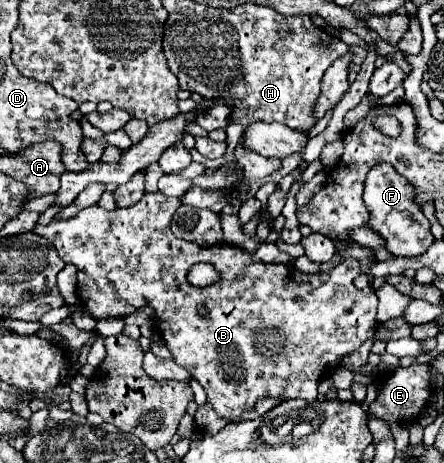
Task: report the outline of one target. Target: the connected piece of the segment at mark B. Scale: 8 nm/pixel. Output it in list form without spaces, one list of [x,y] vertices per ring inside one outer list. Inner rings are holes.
[[[156,192],[156,194],[144,194],[142,200],[130,208],[116,208],[112,212],[100,208],[100,206],[90,206],[90,208],[84,208],[82,212],[78,212],[74,218],[70,220],[54,220],[50,222],[48,226],[36,226],[34,232],[38,232],[40,236],[48,238],[60,258],[64,262],[70,262],[70,264],[76,264],[78,268],[78,296],[82,300],[82,304],[86,306],[86,310],[98,320],[98,318],[106,318],[106,316],[128,316],[132,314],[134,310],[142,308],[142,306],[150,306],[156,314],[156,328],[162,332],[162,338],[164,342],[168,344],[168,350],[172,352],[172,358],[176,360],[178,366],[186,368],[206,390],[206,396],[208,396],[208,404],[212,404],[212,408],[216,410],[216,414],[220,414],[220,418],[228,420],[228,422],[240,422],[242,416],[244,416],[244,410],[254,410],[254,404],[260,400],[260,398],[284,398],[284,400],[292,400],[292,398],[302,398],[306,402],[314,402],[316,396],[318,396],[318,382],[324,378],[326,370],[336,370],[342,362],[342,358],[354,350],[358,350],[362,346],[362,342],[370,340],[374,336],[374,326],[376,326],[376,296],[374,296],[374,290],[358,290],[354,286],[354,278],[360,274],[360,262],[356,258],[346,258],[342,260],[340,264],[336,264],[332,270],[328,272],[318,272],[318,274],[302,274],[290,266],[290,264],[264,264],[264,262],[248,262],[248,252],[246,250],[240,250],[236,246],[230,246],[230,244],[216,244],[212,248],[200,248],[196,246],[194,242],[186,242],[186,240],[180,240],[176,238],[172,232],[170,232],[170,222],[172,222],[172,216],[174,212],[178,210],[182,202],[178,198],[166,198],[164,194]],[[196,262],[208,262],[212,264],[218,274],[222,274],[222,278],[216,282],[216,284],[210,284],[210,286],[204,286],[204,288],[196,288],[192,286],[186,276],[190,272],[190,268],[196,264]]]

